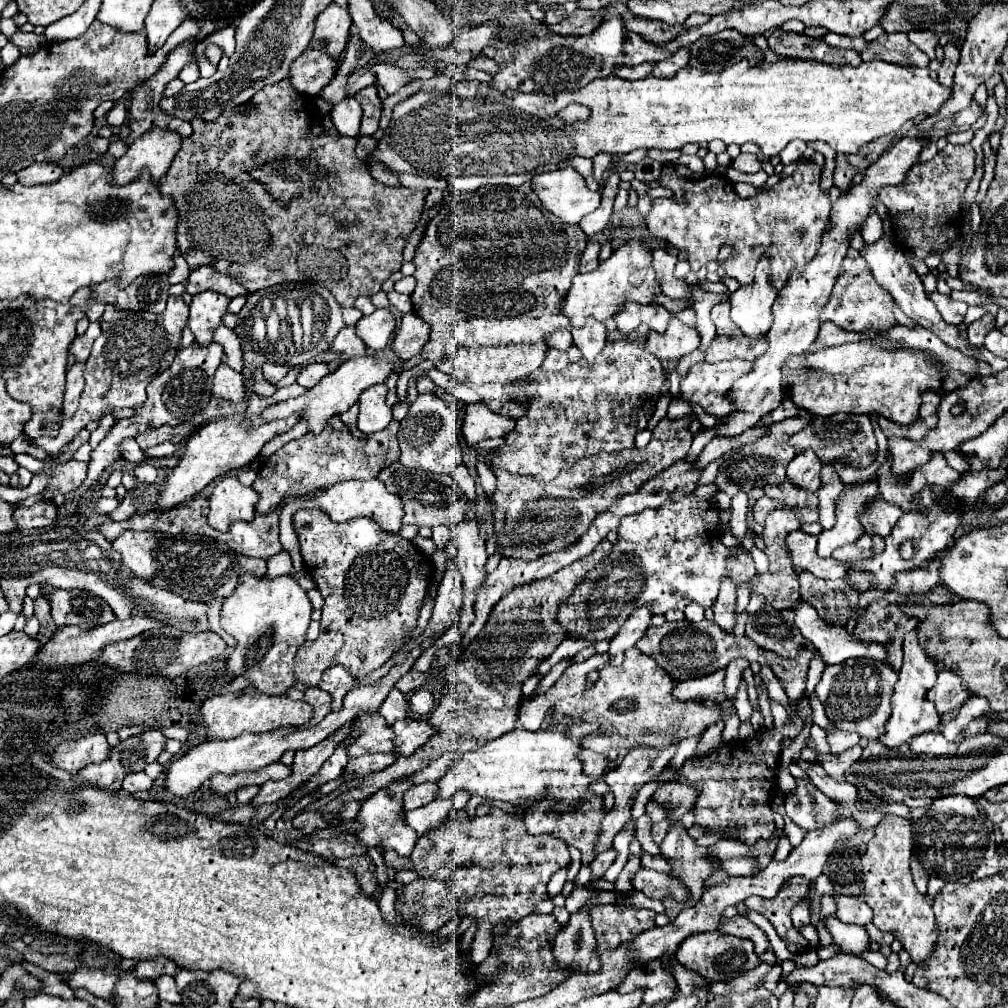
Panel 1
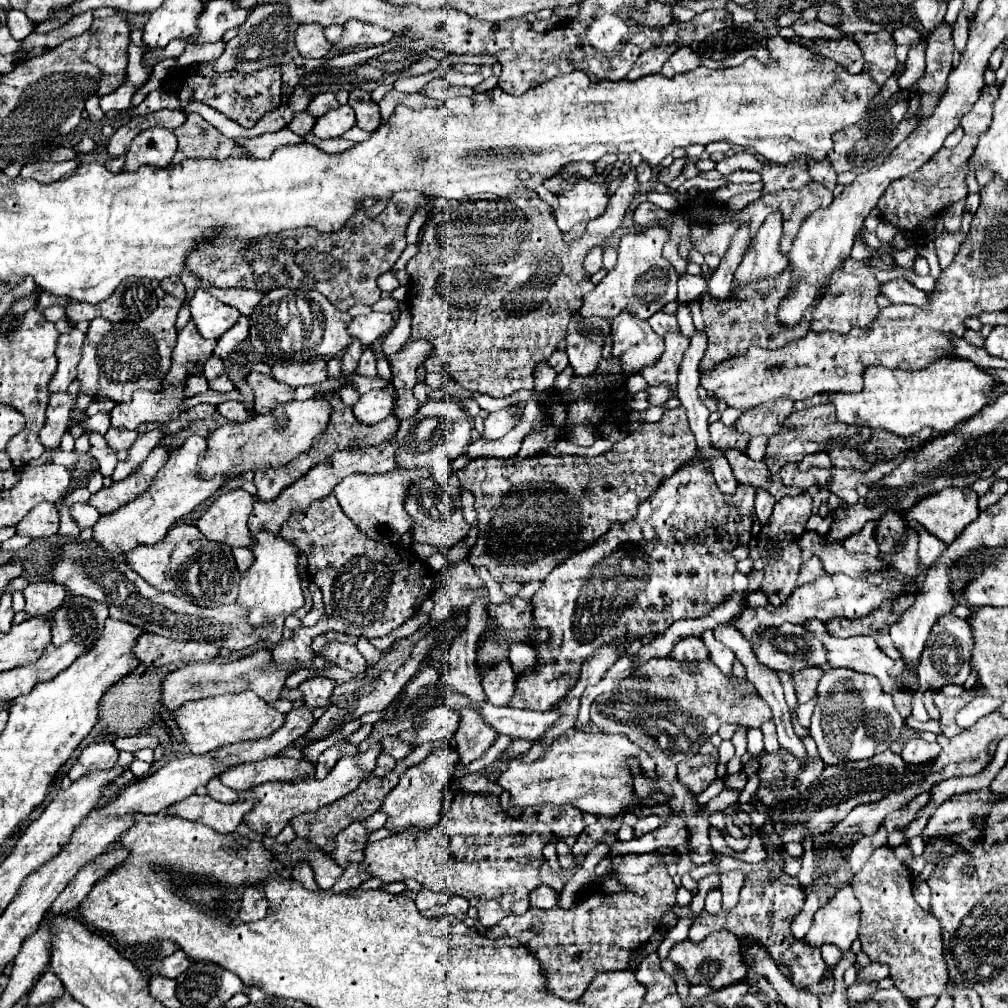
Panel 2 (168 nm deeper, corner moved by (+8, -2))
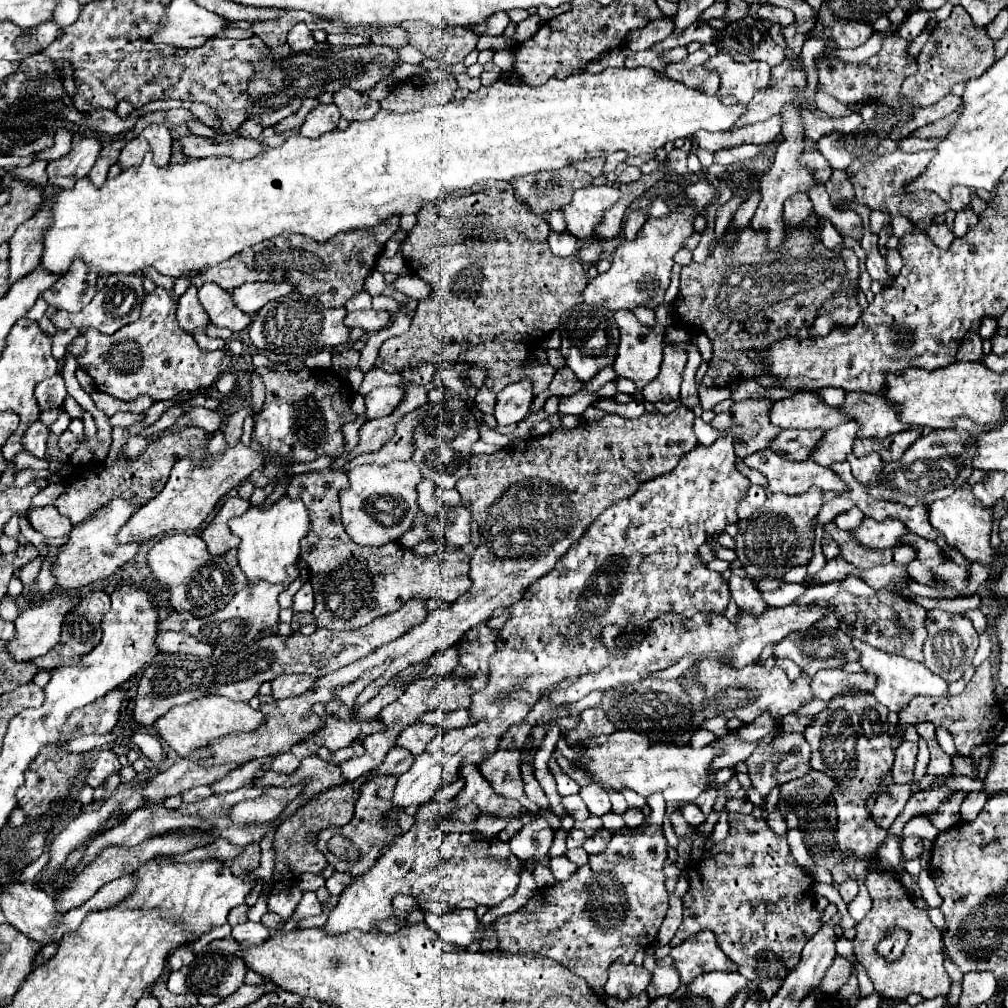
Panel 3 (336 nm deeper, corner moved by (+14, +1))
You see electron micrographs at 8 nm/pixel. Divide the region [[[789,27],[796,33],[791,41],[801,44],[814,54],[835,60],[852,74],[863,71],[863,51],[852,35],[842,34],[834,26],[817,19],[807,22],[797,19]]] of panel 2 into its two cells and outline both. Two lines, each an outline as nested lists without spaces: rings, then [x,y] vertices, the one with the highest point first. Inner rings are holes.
[[[797,19],[792,22],[790,28],[794,29],[795,37],[801,37],[808,40],[815,39],[842,39],[845,34],[837,31],[834,26],[826,24],[820,20],[804,21]]]
[[[845,35],[842,39],[815,39],[808,40],[794,37],[791,41],[801,44],[808,51],[827,59],[835,60],[852,74],[863,71],[864,56],[852,35]]]

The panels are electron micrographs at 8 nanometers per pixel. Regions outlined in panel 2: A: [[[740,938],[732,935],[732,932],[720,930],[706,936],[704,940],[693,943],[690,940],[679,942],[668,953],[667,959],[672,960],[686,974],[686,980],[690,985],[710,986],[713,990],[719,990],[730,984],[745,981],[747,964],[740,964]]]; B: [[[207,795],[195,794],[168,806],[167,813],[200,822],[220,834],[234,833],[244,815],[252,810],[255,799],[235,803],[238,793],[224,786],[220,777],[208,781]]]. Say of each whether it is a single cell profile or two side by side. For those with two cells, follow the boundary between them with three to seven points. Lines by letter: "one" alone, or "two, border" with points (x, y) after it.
A: one
B: two, border (207, 795), (223, 803), (234, 803)

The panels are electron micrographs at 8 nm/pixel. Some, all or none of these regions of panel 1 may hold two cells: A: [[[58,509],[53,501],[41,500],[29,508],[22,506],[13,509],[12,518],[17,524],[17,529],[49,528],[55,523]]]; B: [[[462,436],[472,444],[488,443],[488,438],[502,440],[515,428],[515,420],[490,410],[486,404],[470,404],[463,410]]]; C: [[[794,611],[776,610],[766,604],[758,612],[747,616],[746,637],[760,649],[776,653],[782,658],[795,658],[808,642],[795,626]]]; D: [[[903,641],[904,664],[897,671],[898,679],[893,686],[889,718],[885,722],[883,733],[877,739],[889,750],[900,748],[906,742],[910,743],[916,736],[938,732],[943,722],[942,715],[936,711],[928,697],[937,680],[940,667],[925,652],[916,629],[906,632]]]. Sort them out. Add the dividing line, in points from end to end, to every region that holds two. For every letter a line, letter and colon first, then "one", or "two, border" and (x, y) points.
A: one
B: one
C: one
D: one

